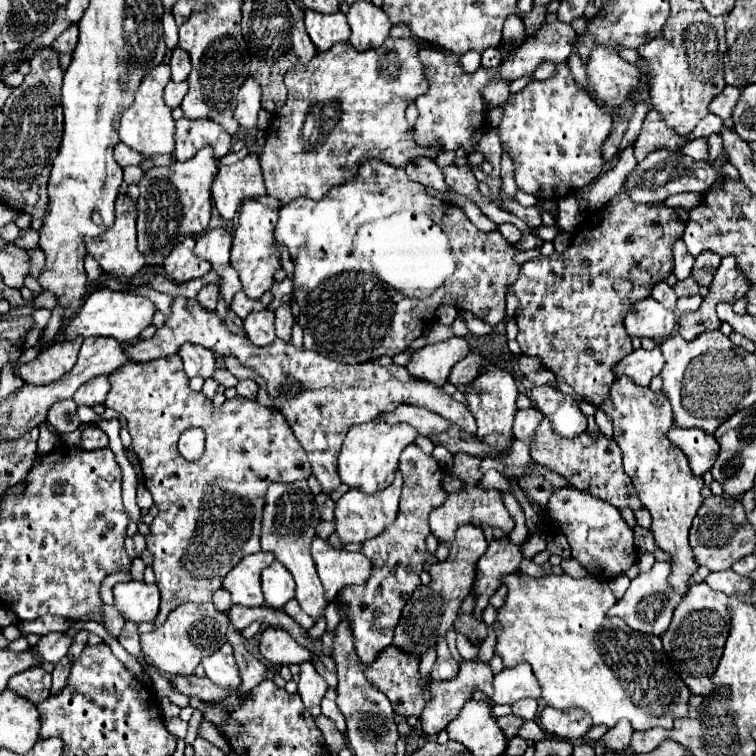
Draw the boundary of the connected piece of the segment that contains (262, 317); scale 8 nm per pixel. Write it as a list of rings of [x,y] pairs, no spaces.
[[[269,309],[251,313],[245,321],[243,321],[245,333],[249,337],[249,341],[253,341],[255,345],[269,345],[275,341],[275,313]]]

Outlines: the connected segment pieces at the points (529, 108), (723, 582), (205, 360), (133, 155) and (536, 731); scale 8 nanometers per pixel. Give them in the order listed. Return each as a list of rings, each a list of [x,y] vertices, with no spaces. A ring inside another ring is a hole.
[[[559,63],[553,77],[545,81],[531,81],[523,91],[507,101],[503,119],[499,123],[499,137],[513,159],[517,187],[541,201],[557,201],[561,197],[567,197],[569,193],[587,187],[603,173],[605,159],[601,153],[601,145],[607,139],[607,133],[611,133],[611,125],[613,119],[609,115],[605,117],[605,113],[585,93],[585,89],[577,87],[567,63]]]
[[[733,569],[709,573],[707,579],[705,579],[705,583],[707,583],[711,589],[723,591],[723,593],[727,593],[727,595],[731,595],[731,593],[743,595],[745,591],[751,589],[751,579],[737,575]]]
[[[183,345],[179,349],[179,357],[185,363],[185,375],[189,379],[203,377],[211,379],[217,369],[217,359],[209,349],[203,349],[201,345]]]
[[[119,143],[115,147],[115,161],[121,165],[121,167],[127,167],[127,165],[139,165],[143,161],[143,155],[135,149],[131,149],[129,145],[123,145]]]
[[[527,719],[527,721],[523,721],[523,725],[519,727],[519,737],[523,737],[523,739],[531,739],[531,741],[541,741],[543,737],[545,737],[545,731],[531,719]]]

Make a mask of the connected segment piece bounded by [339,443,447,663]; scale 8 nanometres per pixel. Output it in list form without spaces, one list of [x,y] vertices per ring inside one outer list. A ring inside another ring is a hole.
[[[413,443],[401,453],[399,471],[403,475],[403,495],[397,519],[383,533],[361,545],[361,553],[367,555],[373,563],[371,577],[365,583],[345,587],[339,593],[339,601],[343,603],[349,629],[353,633],[355,651],[363,663],[371,663],[379,651],[391,645],[393,629],[401,617],[401,609],[421,585],[419,575],[427,559],[427,517],[433,509],[443,505],[447,497],[447,491],[441,485],[441,465],[431,455],[423,453],[419,445]]]

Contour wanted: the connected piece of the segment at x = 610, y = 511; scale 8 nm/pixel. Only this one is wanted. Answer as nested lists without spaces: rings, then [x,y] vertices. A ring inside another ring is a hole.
[[[569,485],[569,489],[561,487],[551,493],[547,509],[553,525],[569,539],[571,555],[593,577],[613,579],[625,573],[637,561],[637,553],[633,547],[633,531],[611,503]],[[565,493],[569,493],[571,497],[565,497]]]

